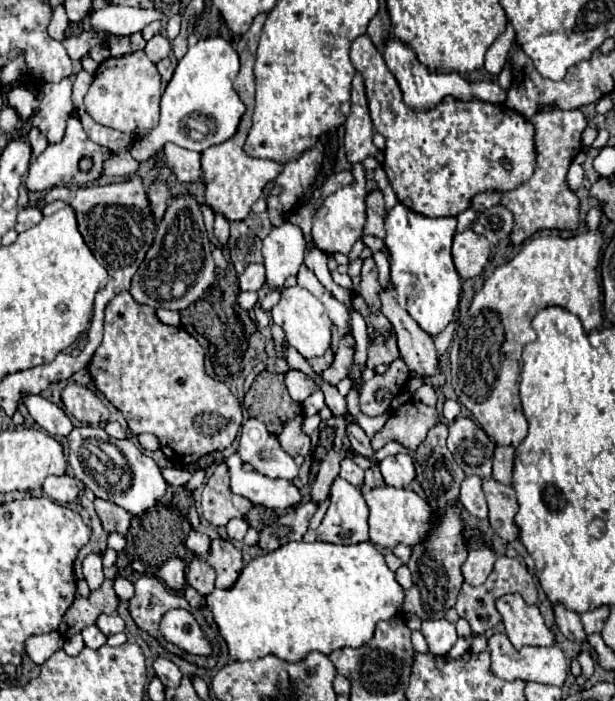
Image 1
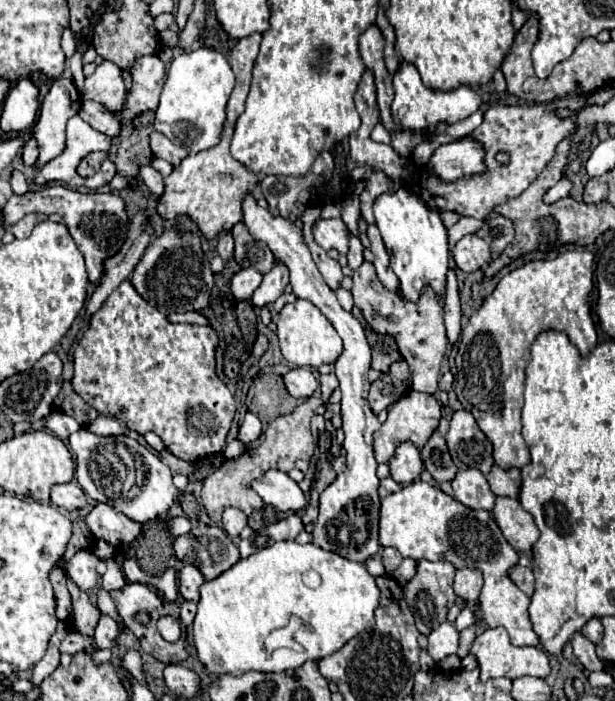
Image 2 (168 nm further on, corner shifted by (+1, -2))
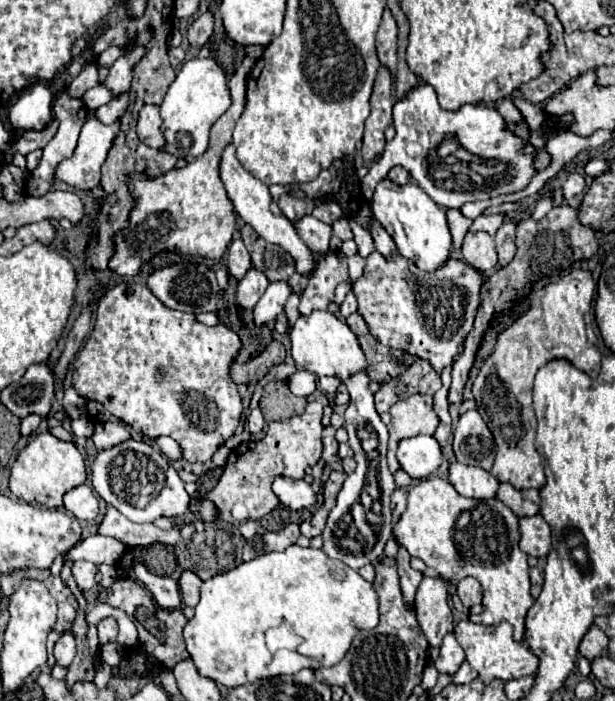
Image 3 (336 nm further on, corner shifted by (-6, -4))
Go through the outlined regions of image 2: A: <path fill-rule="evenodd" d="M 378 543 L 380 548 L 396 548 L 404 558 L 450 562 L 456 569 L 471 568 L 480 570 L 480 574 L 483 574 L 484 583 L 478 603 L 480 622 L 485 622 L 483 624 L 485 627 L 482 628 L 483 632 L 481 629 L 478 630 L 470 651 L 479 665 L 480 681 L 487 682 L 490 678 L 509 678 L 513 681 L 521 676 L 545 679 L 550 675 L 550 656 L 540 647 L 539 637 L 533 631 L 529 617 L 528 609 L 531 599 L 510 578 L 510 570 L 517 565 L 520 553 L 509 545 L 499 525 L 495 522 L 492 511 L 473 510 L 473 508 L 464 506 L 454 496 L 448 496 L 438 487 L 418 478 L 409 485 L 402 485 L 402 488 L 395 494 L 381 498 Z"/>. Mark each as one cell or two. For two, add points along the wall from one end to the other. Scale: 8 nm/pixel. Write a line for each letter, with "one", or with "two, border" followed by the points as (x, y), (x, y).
A: two, border (485, 627), (500, 625), (514, 645), (536, 645), (539, 647)

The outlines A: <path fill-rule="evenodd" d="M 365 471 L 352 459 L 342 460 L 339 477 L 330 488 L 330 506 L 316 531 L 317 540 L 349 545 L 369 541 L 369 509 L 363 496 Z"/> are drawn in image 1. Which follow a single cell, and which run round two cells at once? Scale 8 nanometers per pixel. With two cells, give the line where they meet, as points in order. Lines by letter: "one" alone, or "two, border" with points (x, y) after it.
A: two, border (338, 477), (346, 479), (362, 490)

